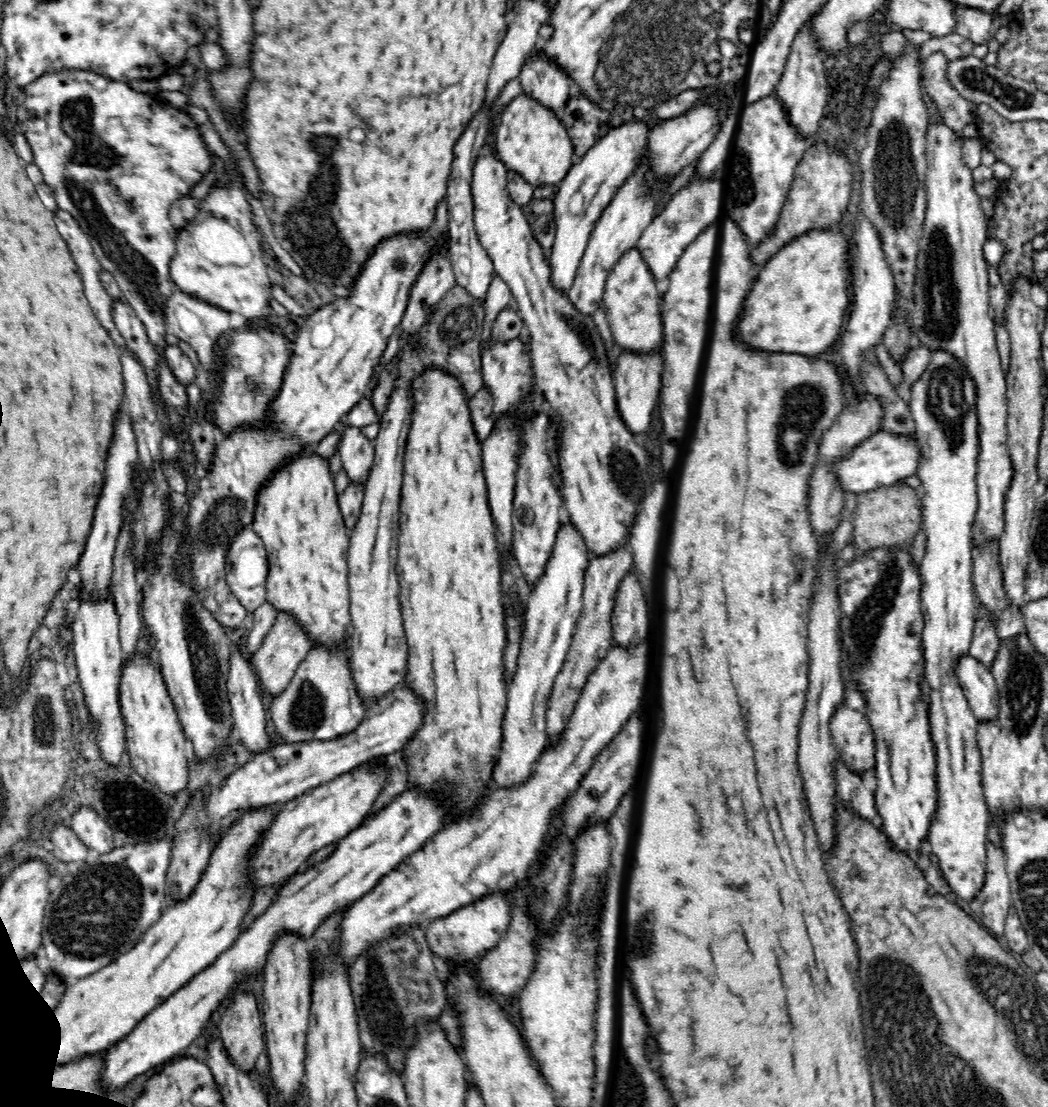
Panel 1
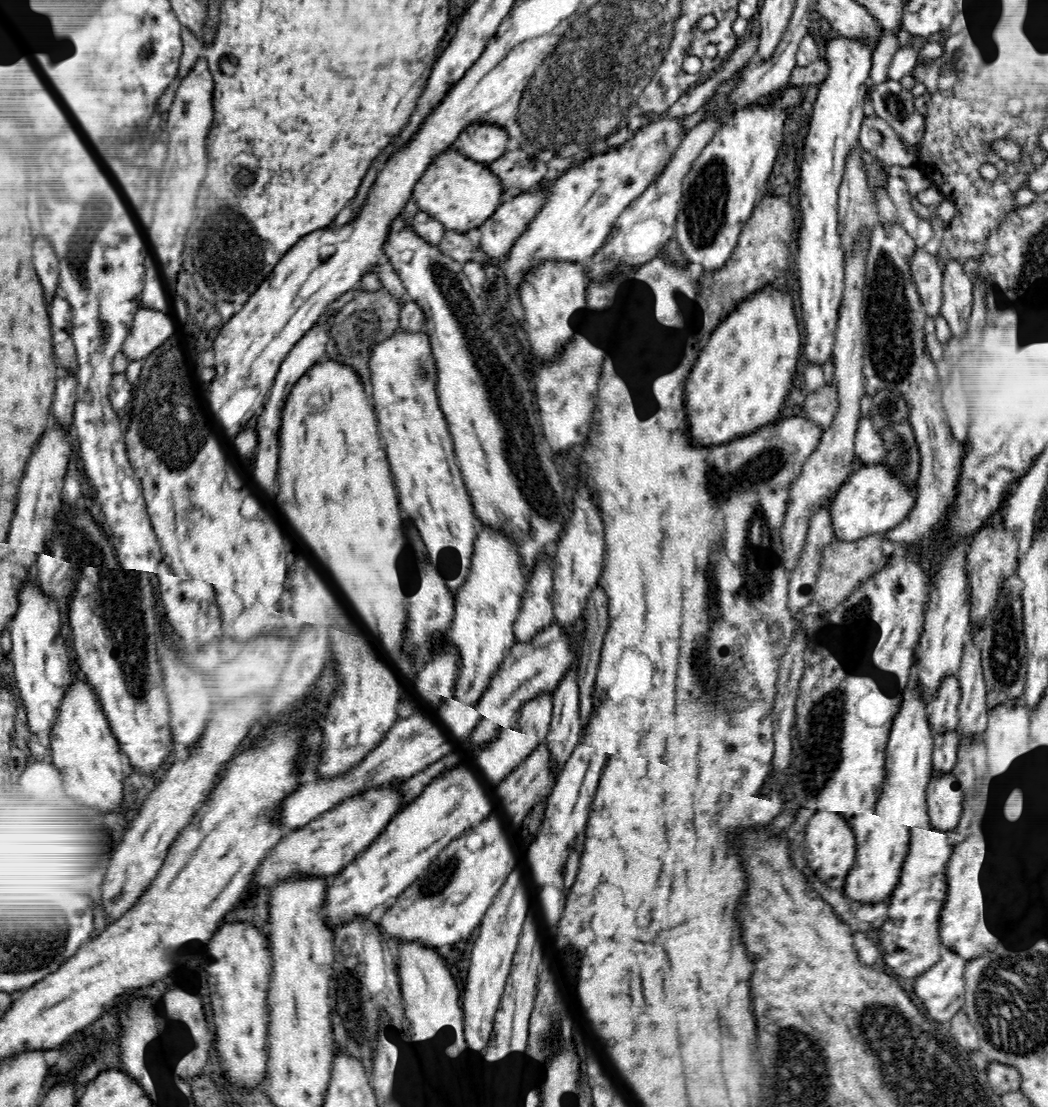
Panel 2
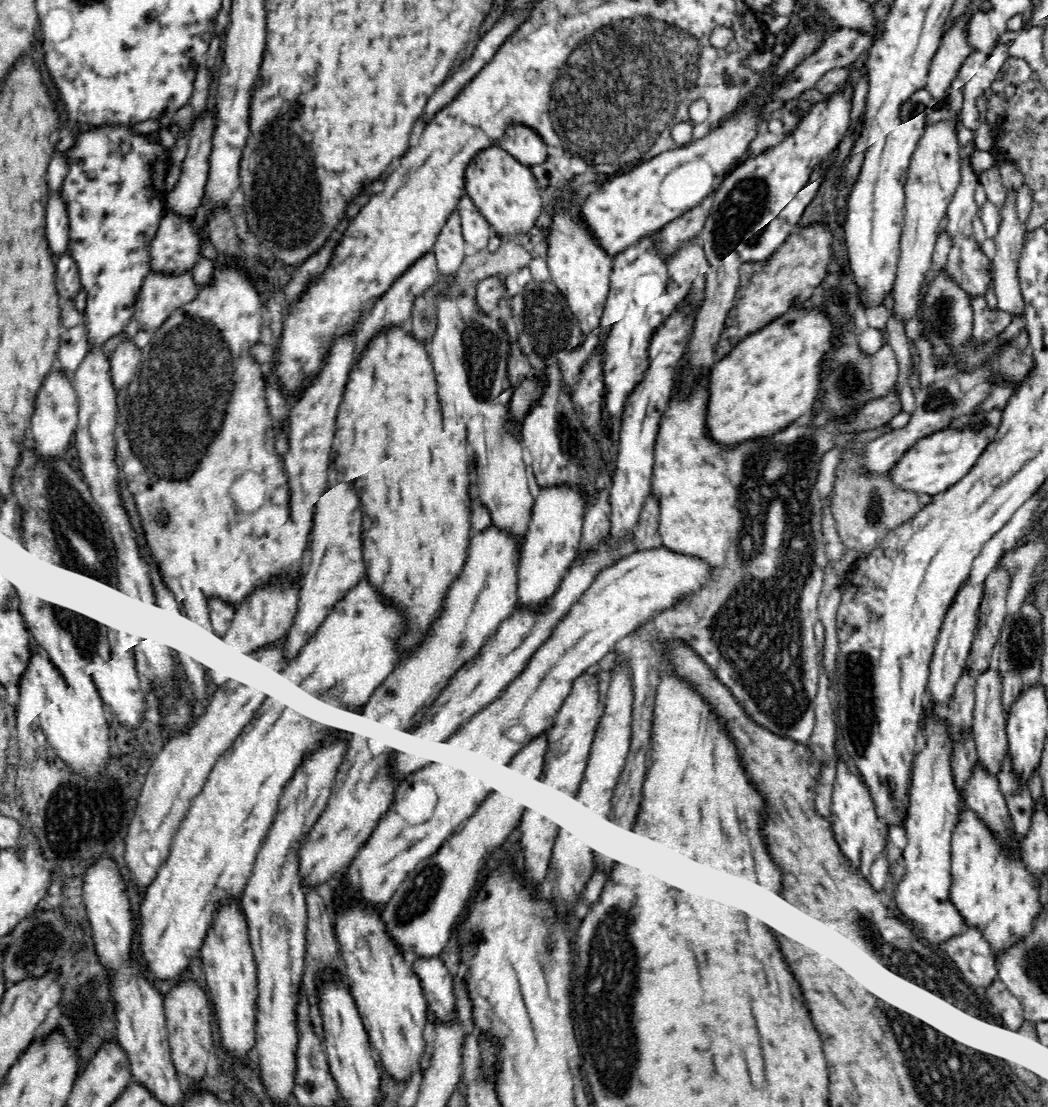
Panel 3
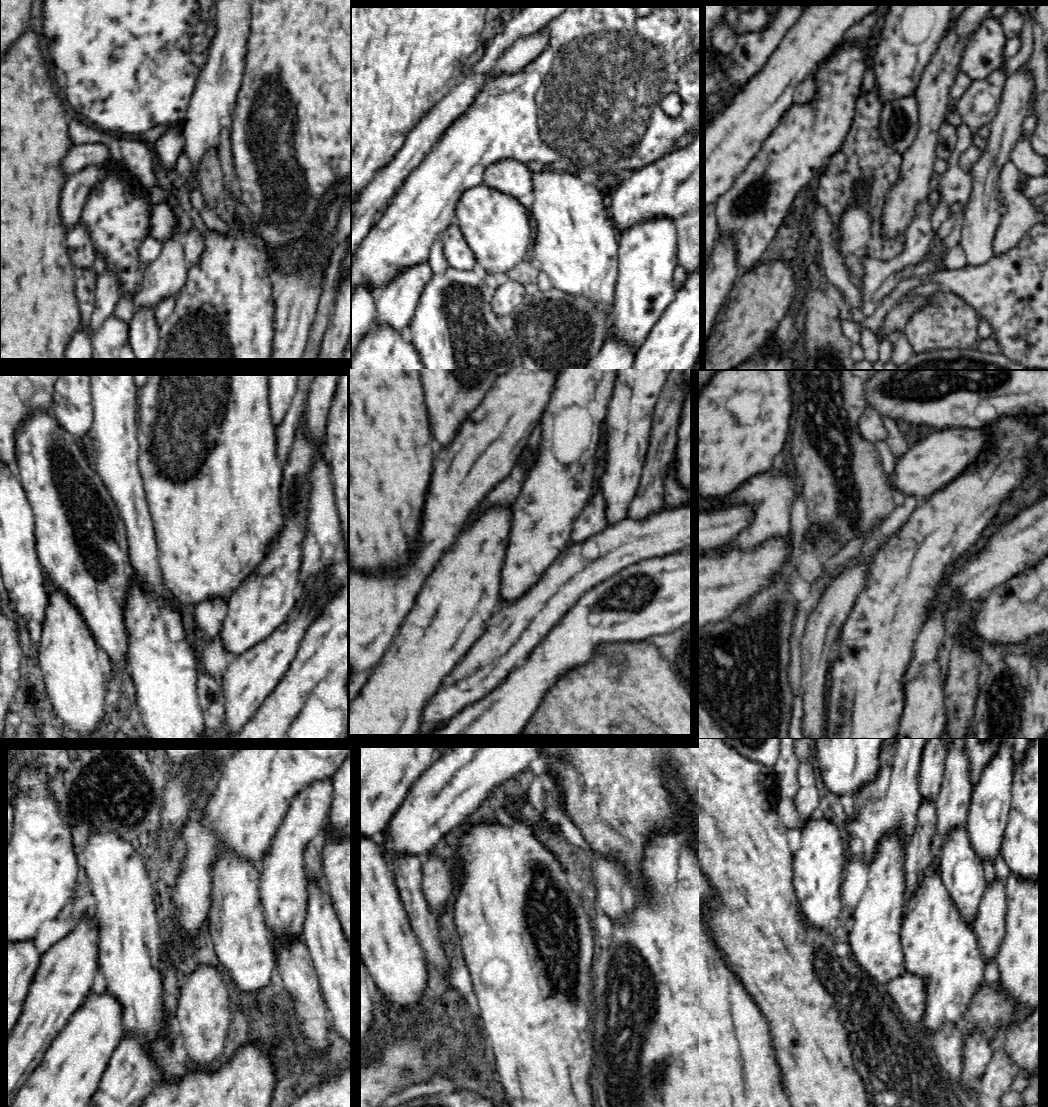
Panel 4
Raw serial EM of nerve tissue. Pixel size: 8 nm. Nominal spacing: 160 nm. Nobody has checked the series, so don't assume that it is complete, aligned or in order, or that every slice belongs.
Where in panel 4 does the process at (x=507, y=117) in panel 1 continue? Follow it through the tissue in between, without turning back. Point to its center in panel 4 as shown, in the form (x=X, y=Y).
(x=497, y=229)

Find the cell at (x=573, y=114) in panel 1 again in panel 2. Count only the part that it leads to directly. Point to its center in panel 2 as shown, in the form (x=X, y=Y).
(x=521, y=175)

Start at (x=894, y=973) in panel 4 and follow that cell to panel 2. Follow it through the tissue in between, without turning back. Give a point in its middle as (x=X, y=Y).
(x=910, y=934)

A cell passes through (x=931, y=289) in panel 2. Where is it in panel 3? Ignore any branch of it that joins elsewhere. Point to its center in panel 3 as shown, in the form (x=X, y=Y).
(x=966, y=265)

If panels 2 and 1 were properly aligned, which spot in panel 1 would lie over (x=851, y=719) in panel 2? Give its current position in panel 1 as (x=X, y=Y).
(x=890, y=637)

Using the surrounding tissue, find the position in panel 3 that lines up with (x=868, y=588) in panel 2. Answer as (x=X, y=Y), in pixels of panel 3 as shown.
(x=898, y=545)

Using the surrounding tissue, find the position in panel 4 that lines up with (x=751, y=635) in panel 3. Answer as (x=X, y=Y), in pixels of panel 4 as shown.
(x=731, y=662)

